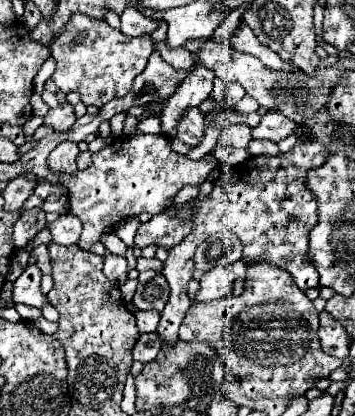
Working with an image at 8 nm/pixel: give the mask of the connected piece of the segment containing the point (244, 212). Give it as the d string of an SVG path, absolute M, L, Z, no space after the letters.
M299 138L289 154L249 158L249 162L225 168L219 174L209 200L203 200L199 206L191 234L181 244L169 248L163 276L169 282L171 296L165 310L161 312L161 322L157 326L157 336L167 346L175 346L179 340L179 326L191 306L191 298L187 296L187 282L191 280L195 268L193 254L203 240L229 240L237 236L237 240L243 242L247 260L269 260L271 266L287 270L301 290L319 286L317 270L309 260L309 232L317 224L317 200L315 194L305 186L305 180L307 172L323 166L325 160L327 150L319 142L311 138Z

